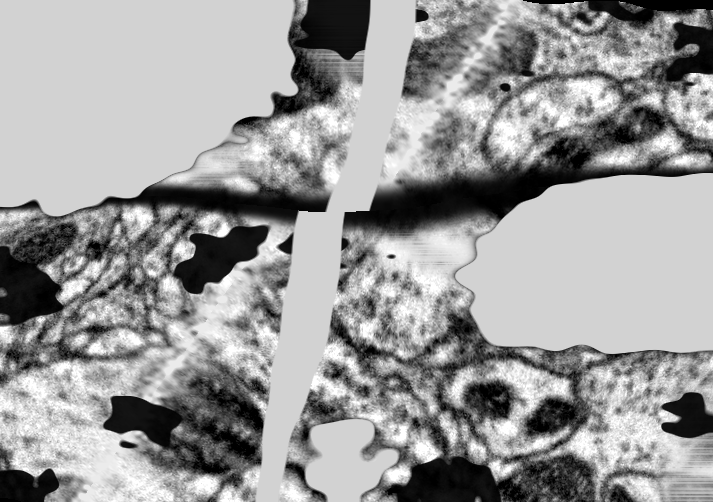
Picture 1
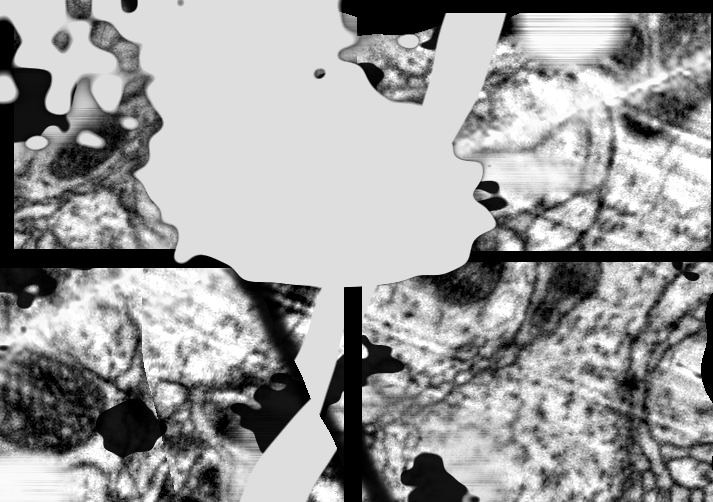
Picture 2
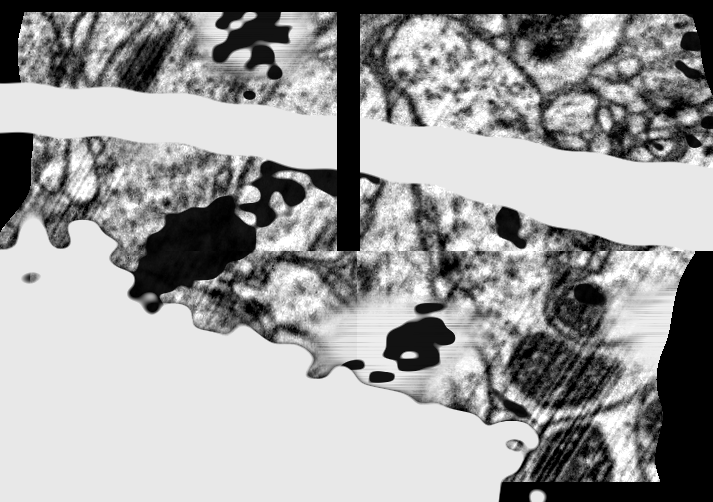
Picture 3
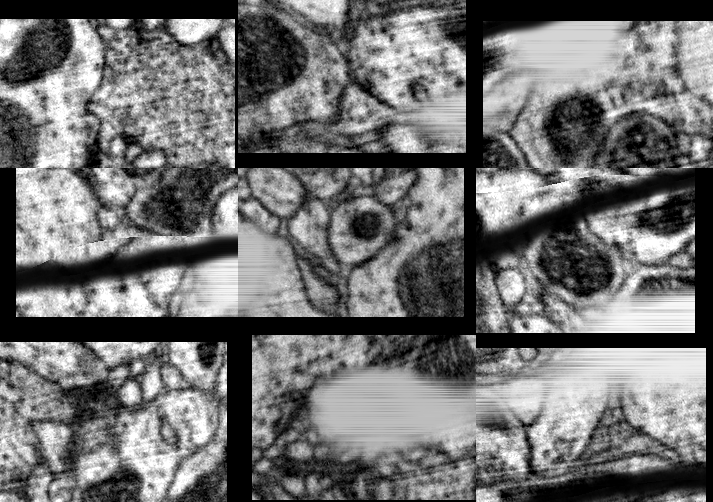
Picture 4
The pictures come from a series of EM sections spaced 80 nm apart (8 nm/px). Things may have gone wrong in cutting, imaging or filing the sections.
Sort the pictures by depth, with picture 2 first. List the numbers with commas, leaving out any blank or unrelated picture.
2, 1, 3, 4

